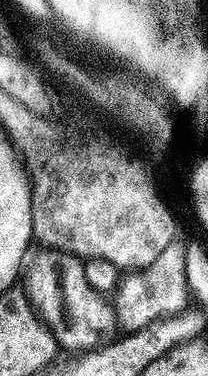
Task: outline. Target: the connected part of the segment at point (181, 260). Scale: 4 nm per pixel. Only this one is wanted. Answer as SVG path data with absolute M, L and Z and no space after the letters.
M174 241L166 247L155 258L150 266L142 270L127 274L125 280L121 280L116 291L117 320L119 324L127 329L140 330L143 327L151 326L156 320L168 317L180 312L189 300L190 292L186 283L185 275L185 244Z

